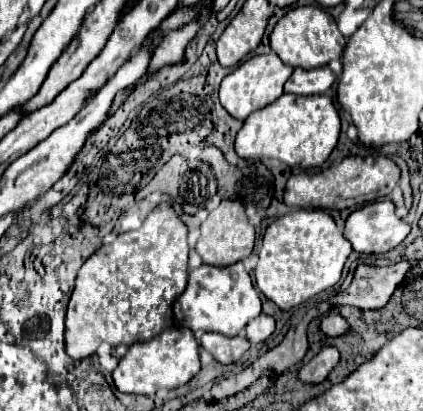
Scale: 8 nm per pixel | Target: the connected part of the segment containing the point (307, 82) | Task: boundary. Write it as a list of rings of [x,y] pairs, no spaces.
[[[318,67],[318,69],[294,69],[294,75],[290,75],[288,83],[284,85],[284,93],[296,93],[296,95],[320,95],[326,93],[332,83],[334,83],[336,75],[332,73],[332,69],[326,67]]]

